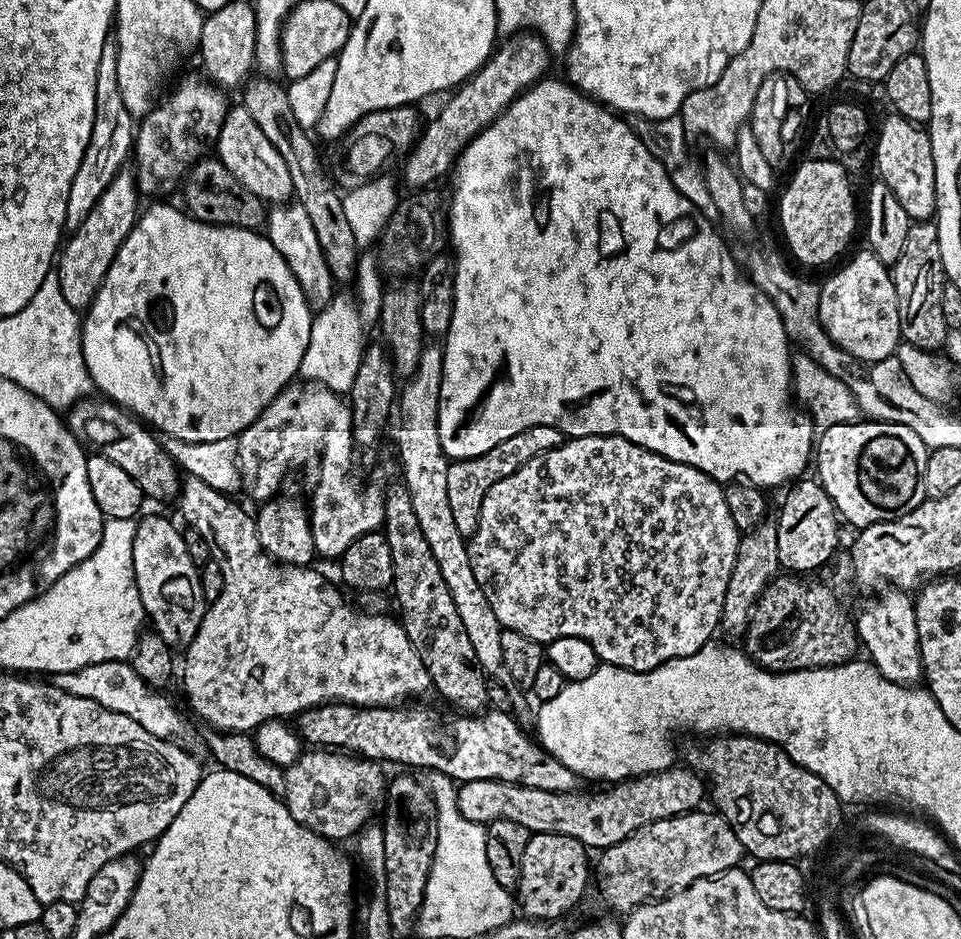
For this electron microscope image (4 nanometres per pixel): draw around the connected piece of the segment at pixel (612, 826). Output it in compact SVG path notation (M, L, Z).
M673 766L665 772L649 776L633 776L631 780L613 783L605 792L551 792L534 790L534 786L511 784L501 780L478 779L457 789L456 807L464 818L485 826L495 820L518 822L529 834L566 834L578 838L589 850L603 850L630 838L634 830L662 818L695 812L706 800L706 780L691 767Z

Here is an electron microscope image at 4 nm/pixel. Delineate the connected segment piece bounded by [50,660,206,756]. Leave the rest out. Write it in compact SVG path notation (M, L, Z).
M111 660L110 662L92 663L86 667L81 665L76 671L55 673L50 682L63 692L73 694L75 697L90 698L91 701L98 702L106 710L126 714L128 718L133 718L134 722L155 737L177 742L183 741L183 747L198 756L205 753L205 745L197 737L195 739L188 734L187 722L177 708L164 696L165 693L153 690L143 682L129 661Z

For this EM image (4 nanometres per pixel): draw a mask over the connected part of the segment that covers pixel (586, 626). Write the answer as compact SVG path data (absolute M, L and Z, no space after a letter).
M574 436L565 439L564 443L558 445L557 448L542 454L538 458L530 458L530 462L526 462L526 466L514 470L514 474L510 474L510 478L502 478L502 482L494 482L494 486L490 486L490 490L486 490L486 498L482 498L482 510L478 518L478 526L467 541L467 548L474 577L478 580L478 586L486 594L486 602L490 602L490 610L494 610L494 614L498 614L498 622L501 628L518 634L526 634L526 638L537 640L541 646L547 646L551 640L557 640L558 638L582 638L586 642L590 642L590 646L594 646L597 661L613 664L619 668L628 668L632 672L649 672L651 668L665 664L667 660L686 658L690 654L694 654L701 646L709 643L715 637L712 635L715 632L717 634L718 629L721 627L720 615L722 614L723 598L726 596L726 586L729 585L730 572L734 570L735 556L738 554L741 537L742 533L738 530L738 526L734 526L734 518L730 518L730 509L726 506L721 481L711 480L706 474L702 474L702 470L698 470L694 466L674 462L662 454L646 450L621 436Z

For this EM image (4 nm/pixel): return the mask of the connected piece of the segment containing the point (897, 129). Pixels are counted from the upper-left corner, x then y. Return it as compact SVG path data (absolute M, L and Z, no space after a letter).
M888 114L876 136L876 168L880 171L877 172L879 179L890 186L890 190L894 190L894 198L898 198L902 210L906 210L913 222L935 217L934 150L927 131L921 125L912 124L901 116Z

